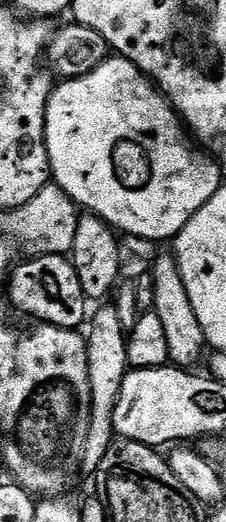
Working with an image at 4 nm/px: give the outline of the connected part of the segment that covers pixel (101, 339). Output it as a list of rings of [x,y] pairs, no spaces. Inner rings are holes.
[[[108,302],[91,313],[92,333],[87,333],[88,365],[90,366],[90,394],[92,395],[92,425],[84,443],[83,471],[95,473],[100,467],[102,458],[112,448],[117,439],[114,430],[114,406],[118,406],[118,394],[122,390],[122,382],[128,377],[128,332],[122,326],[122,318],[118,318],[115,303]]]

